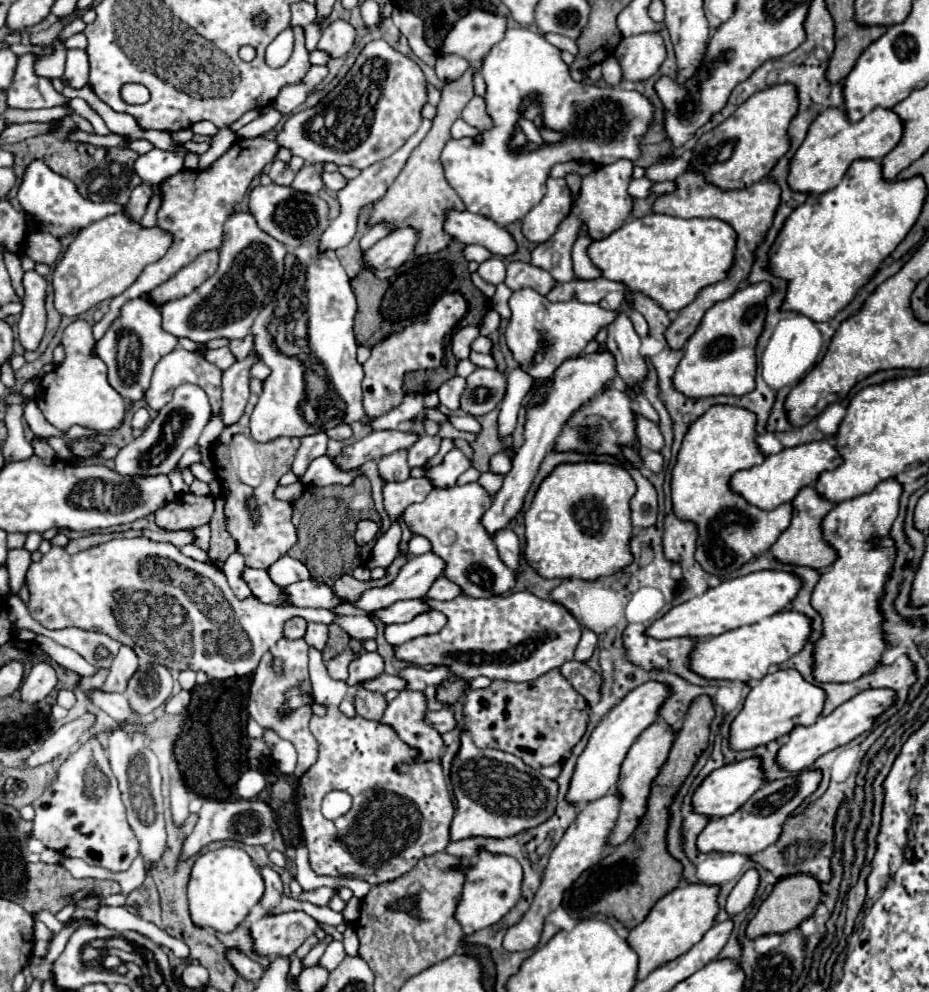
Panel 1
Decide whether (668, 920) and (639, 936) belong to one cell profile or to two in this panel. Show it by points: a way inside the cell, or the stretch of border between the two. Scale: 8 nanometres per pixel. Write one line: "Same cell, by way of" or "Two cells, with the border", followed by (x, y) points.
Same cell, by way of (653, 935)

